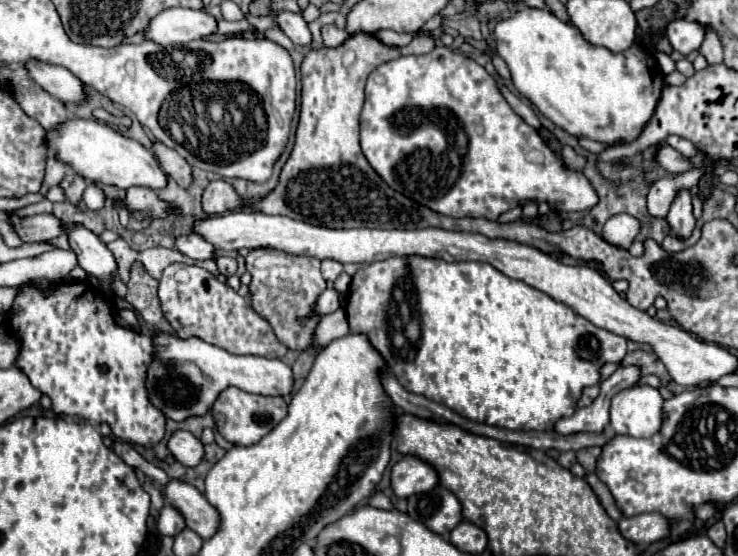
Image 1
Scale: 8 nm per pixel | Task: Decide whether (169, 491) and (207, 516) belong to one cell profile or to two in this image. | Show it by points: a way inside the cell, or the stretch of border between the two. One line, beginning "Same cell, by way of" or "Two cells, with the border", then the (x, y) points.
Same cell, by way of (197, 500)

